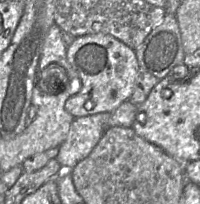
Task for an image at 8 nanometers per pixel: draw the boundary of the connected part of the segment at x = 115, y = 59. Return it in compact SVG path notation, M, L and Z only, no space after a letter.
M110 34L76 37L67 47L67 60L76 70L81 82L79 93L70 96L65 110L75 118L103 112L112 113L122 102L129 100L140 71L135 50Z

